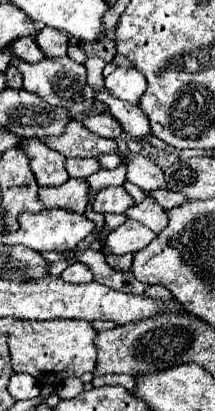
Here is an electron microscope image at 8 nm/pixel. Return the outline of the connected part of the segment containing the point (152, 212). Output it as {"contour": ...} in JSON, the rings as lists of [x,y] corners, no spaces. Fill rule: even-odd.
{"contour":[[[147,195],[147,199],[143,203],[137,203],[137,205],[129,207],[129,211],[125,211],[125,215],[129,219],[133,219],[133,221],[143,223],[153,233],[161,233],[167,227],[165,209],[161,205],[157,205],[149,195]]]}

